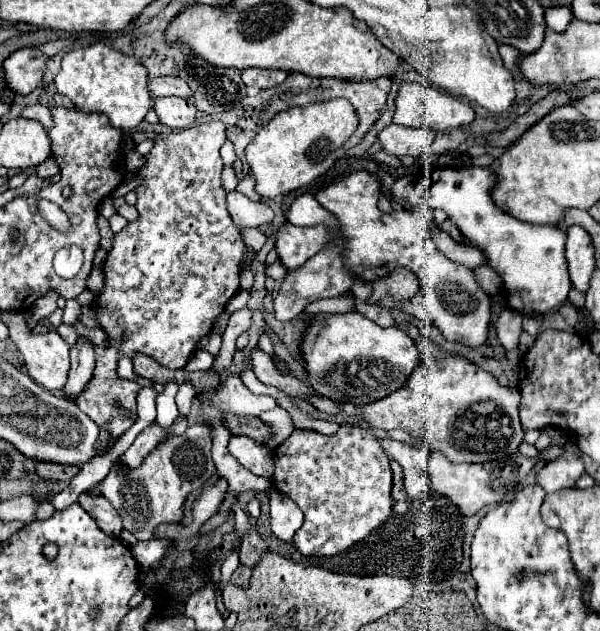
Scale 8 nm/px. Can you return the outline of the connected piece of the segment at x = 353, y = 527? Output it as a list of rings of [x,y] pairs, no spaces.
[[[341,425],[337,433],[323,435],[317,431],[295,429],[275,451],[273,451],[273,485],[277,491],[289,495],[305,515],[303,525],[297,529],[293,543],[301,555],[317,555],[331,557],[337,555],[357,541],[371,535],[371,531],[383,523],[393,511],[393,473],[389,467],[389,457],[383,451],[379,439],[359,425]]]

